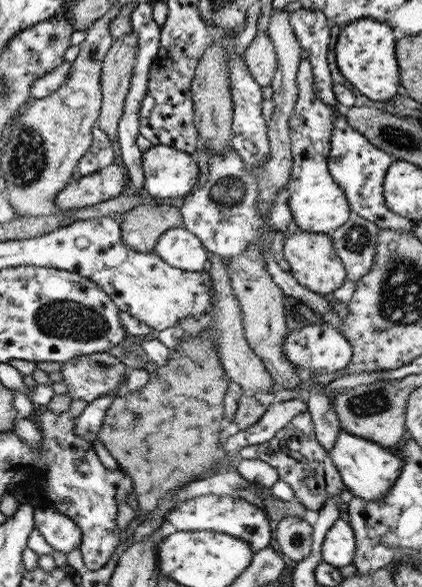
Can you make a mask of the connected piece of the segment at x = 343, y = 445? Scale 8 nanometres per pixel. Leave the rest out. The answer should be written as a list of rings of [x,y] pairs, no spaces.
[[[341,429],[329,456],[352,495],[369,502],[375,502],[375,500],[381,500],[385,497],[402,473],[403,460],[394,453],[390,452],[389,448],[383,448],[370,440],[353,436],[352,433]]]

